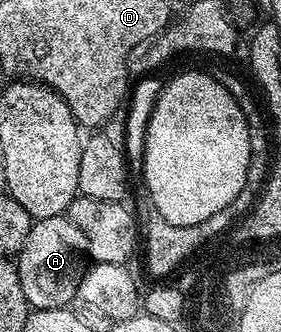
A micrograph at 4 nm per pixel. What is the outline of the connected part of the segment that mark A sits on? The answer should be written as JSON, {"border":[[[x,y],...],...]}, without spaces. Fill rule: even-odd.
{"border":[[[66,215],[36,220],[29,230],[29,238],[25,238],[25,246],[19,251],[17,267],[21,278],[21,290],[25,290],[25,298],[32,309],[36,308],[65,308],[74,301],[77,296],[77,286],[81,282],[85,271],[85,249],[87,239]]]}

